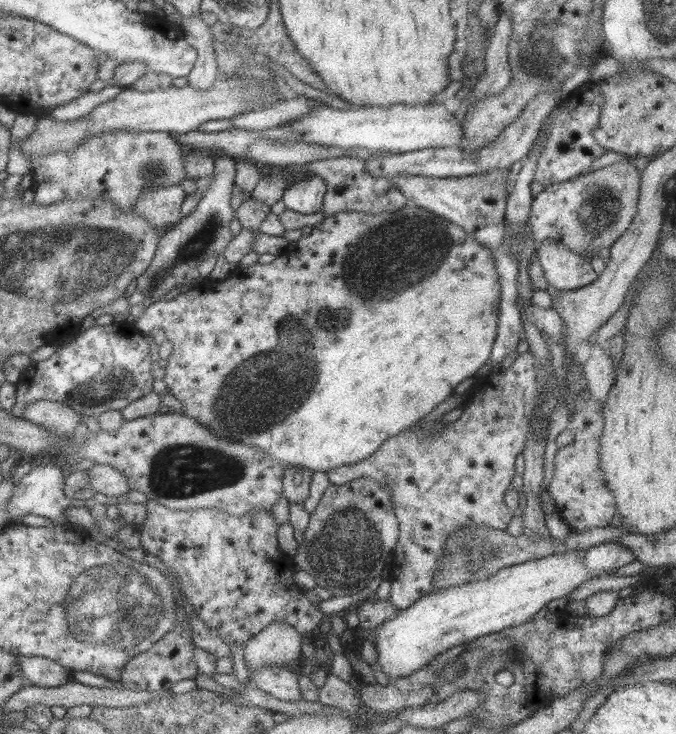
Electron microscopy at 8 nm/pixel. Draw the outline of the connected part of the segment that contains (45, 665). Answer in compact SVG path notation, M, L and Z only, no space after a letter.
M17 655L17 659L23 676L36 686L56 688L74 680L69 669L48 658Z

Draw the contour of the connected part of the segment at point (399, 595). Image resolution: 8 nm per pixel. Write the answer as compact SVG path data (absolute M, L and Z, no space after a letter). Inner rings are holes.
M526 351L519 355L508 369L490 375L490 384L480 386L482 400L470 400L468 404L464 404L464 414L456 421L435 431L428 430L426 423L420 424L418 421L413 427L387 437L368 458L354 464L332 467L327 472L332 484L341 485L360 477L368 477L385 484L391 490L400 530L389 563L388 580L391 582L391 595L388 601L392 608L404 610L428 594L433 583L433 574L441 563L439 558L445 549L445 540L454 530L464 526L490 526L496 530L506 530L508 523L514 518L510 506L504 501L504 492L511 487L510 482L516 476L514 461L516 456L523 452L528 435L533 433L531 424L534 421L542 421L545 424L543 440L546 443L550 417L559 401L559 398L556 398L556 393L560 392L559 384L553 375L551 360L552 356L549 362L539 364L531 356L531 352ZM482 416L486 420L484 424L490 424L488 428L496 426L498 430L480 430Z

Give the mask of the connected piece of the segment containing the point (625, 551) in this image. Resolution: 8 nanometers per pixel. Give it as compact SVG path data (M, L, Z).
M605 542L585 551L584 564L595 573L612 574L617 568L637 560L636 555L622 543Z

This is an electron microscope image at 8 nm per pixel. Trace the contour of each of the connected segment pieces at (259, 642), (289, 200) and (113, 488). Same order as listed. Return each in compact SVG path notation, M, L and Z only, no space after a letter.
M286 621L271 622L245 642L245 665L248 673L262 667L287 666L302 659L305 638Z
M310 175L286 187L282 199L286 209L312 214L321 211L326 191L327 184L324 180L316 175Z
M96 464L88 473L92 488L106 496L123 497L131 491L126 477L113 466Z

